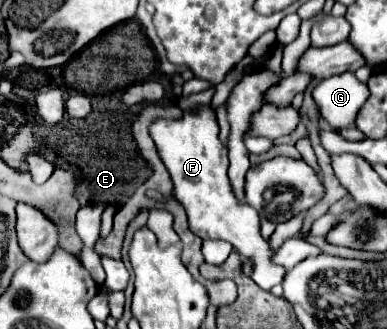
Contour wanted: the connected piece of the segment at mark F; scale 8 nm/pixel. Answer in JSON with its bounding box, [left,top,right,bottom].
[151,105,287,291]

